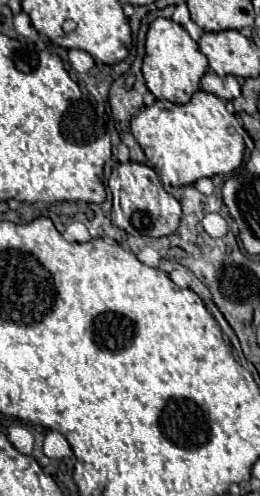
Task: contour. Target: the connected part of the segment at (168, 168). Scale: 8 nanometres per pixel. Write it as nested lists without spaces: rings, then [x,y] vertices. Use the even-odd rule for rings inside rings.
[[[196,92],[188,104],[172,104],[168,100],[158,100],[154,106],[140,110],[136,118],[132,118],[132,134],[136,142],[142,146],[150,166],[164,178],[170,180],[172,186],[190,186],[200,178],[212,178],[218,174],[230,174],[242,164],[244,158],[244,140],[236,132],[238,120],[234,114],[226,110],[226,102],[208,92]]]

